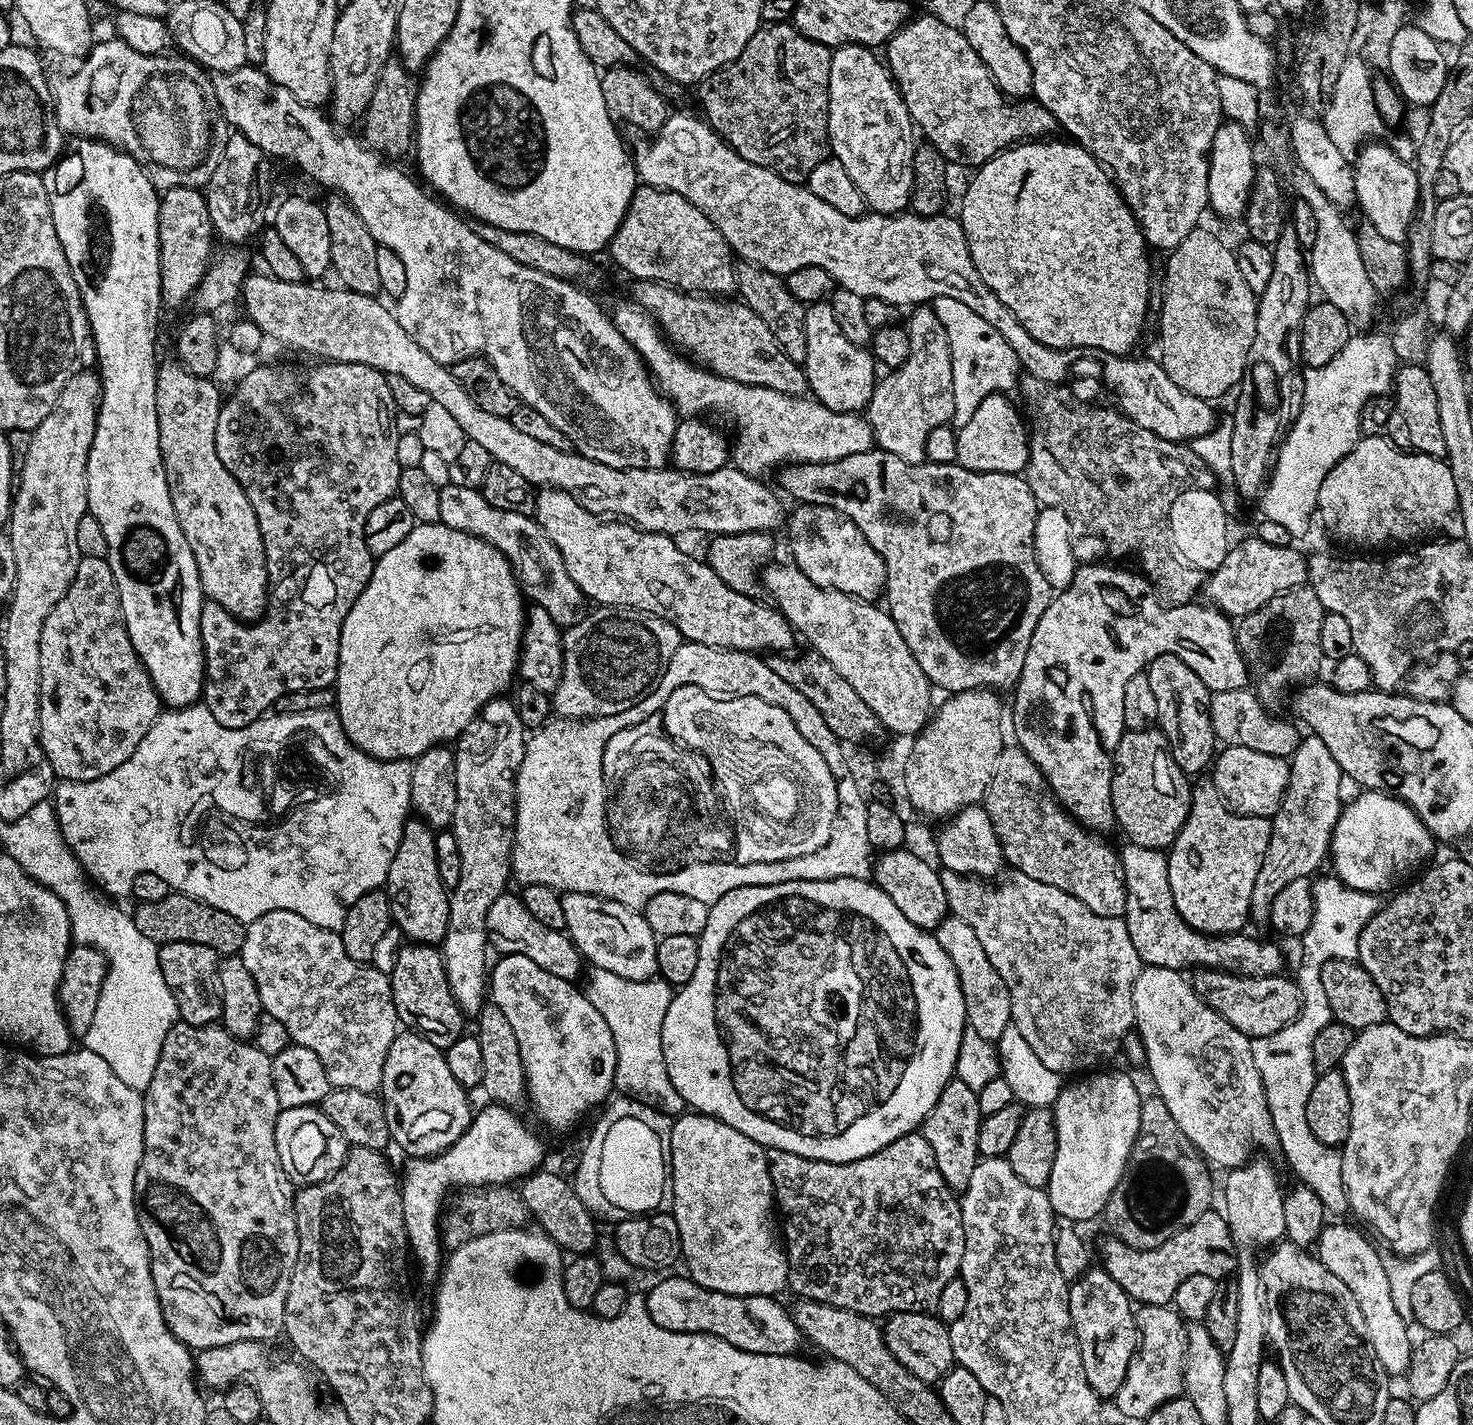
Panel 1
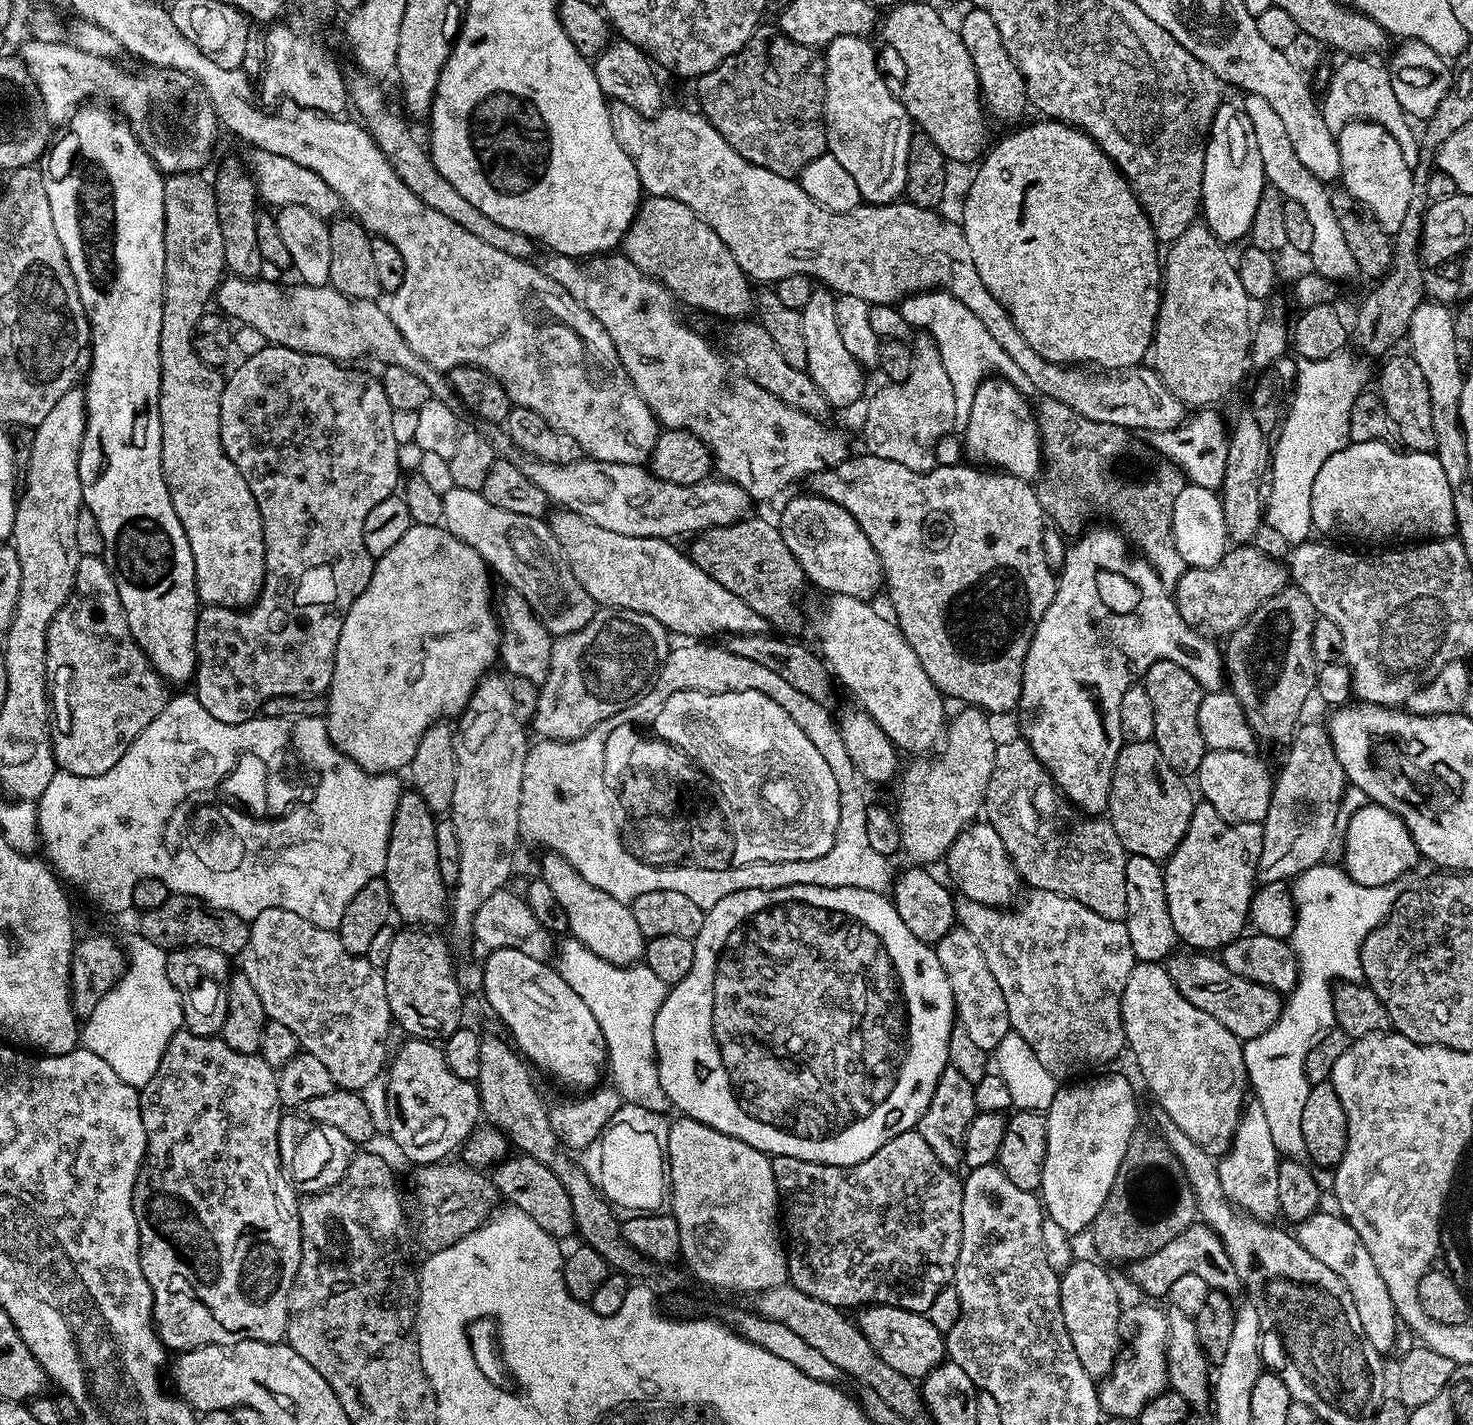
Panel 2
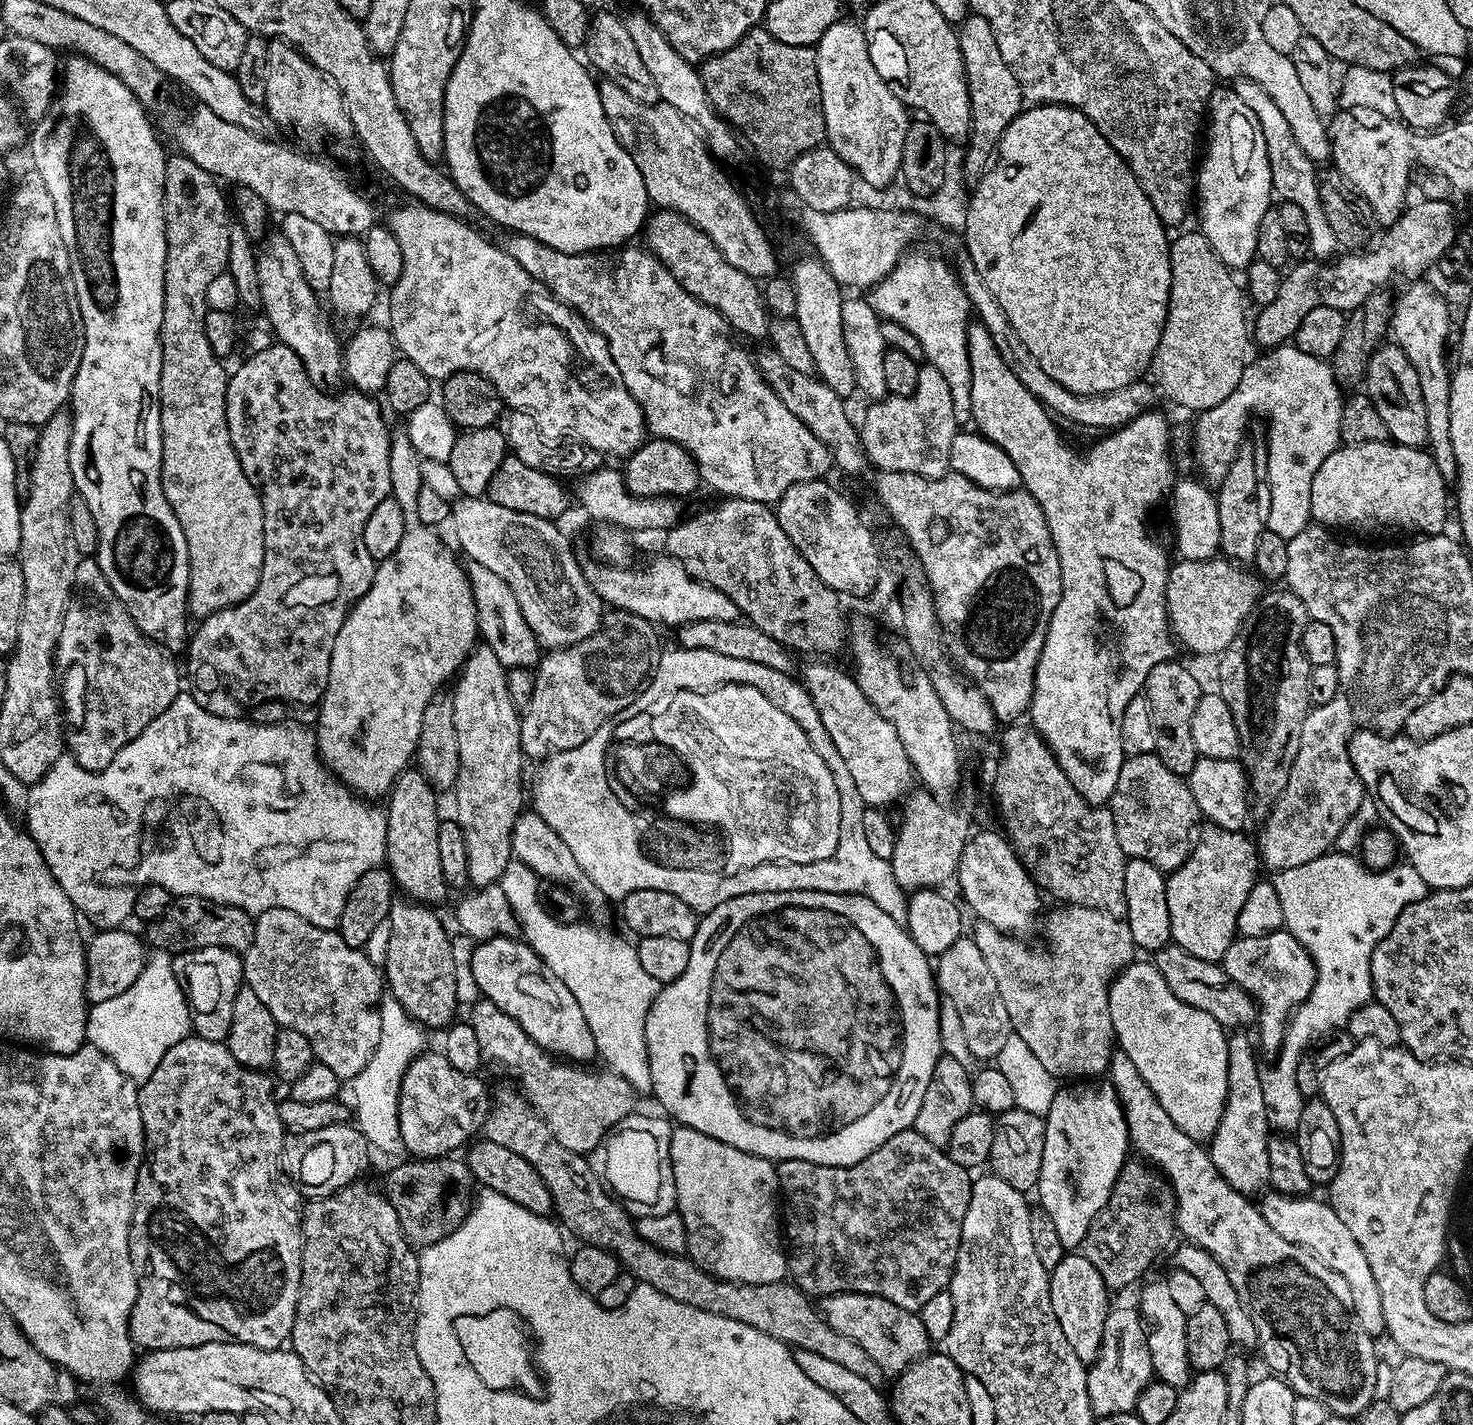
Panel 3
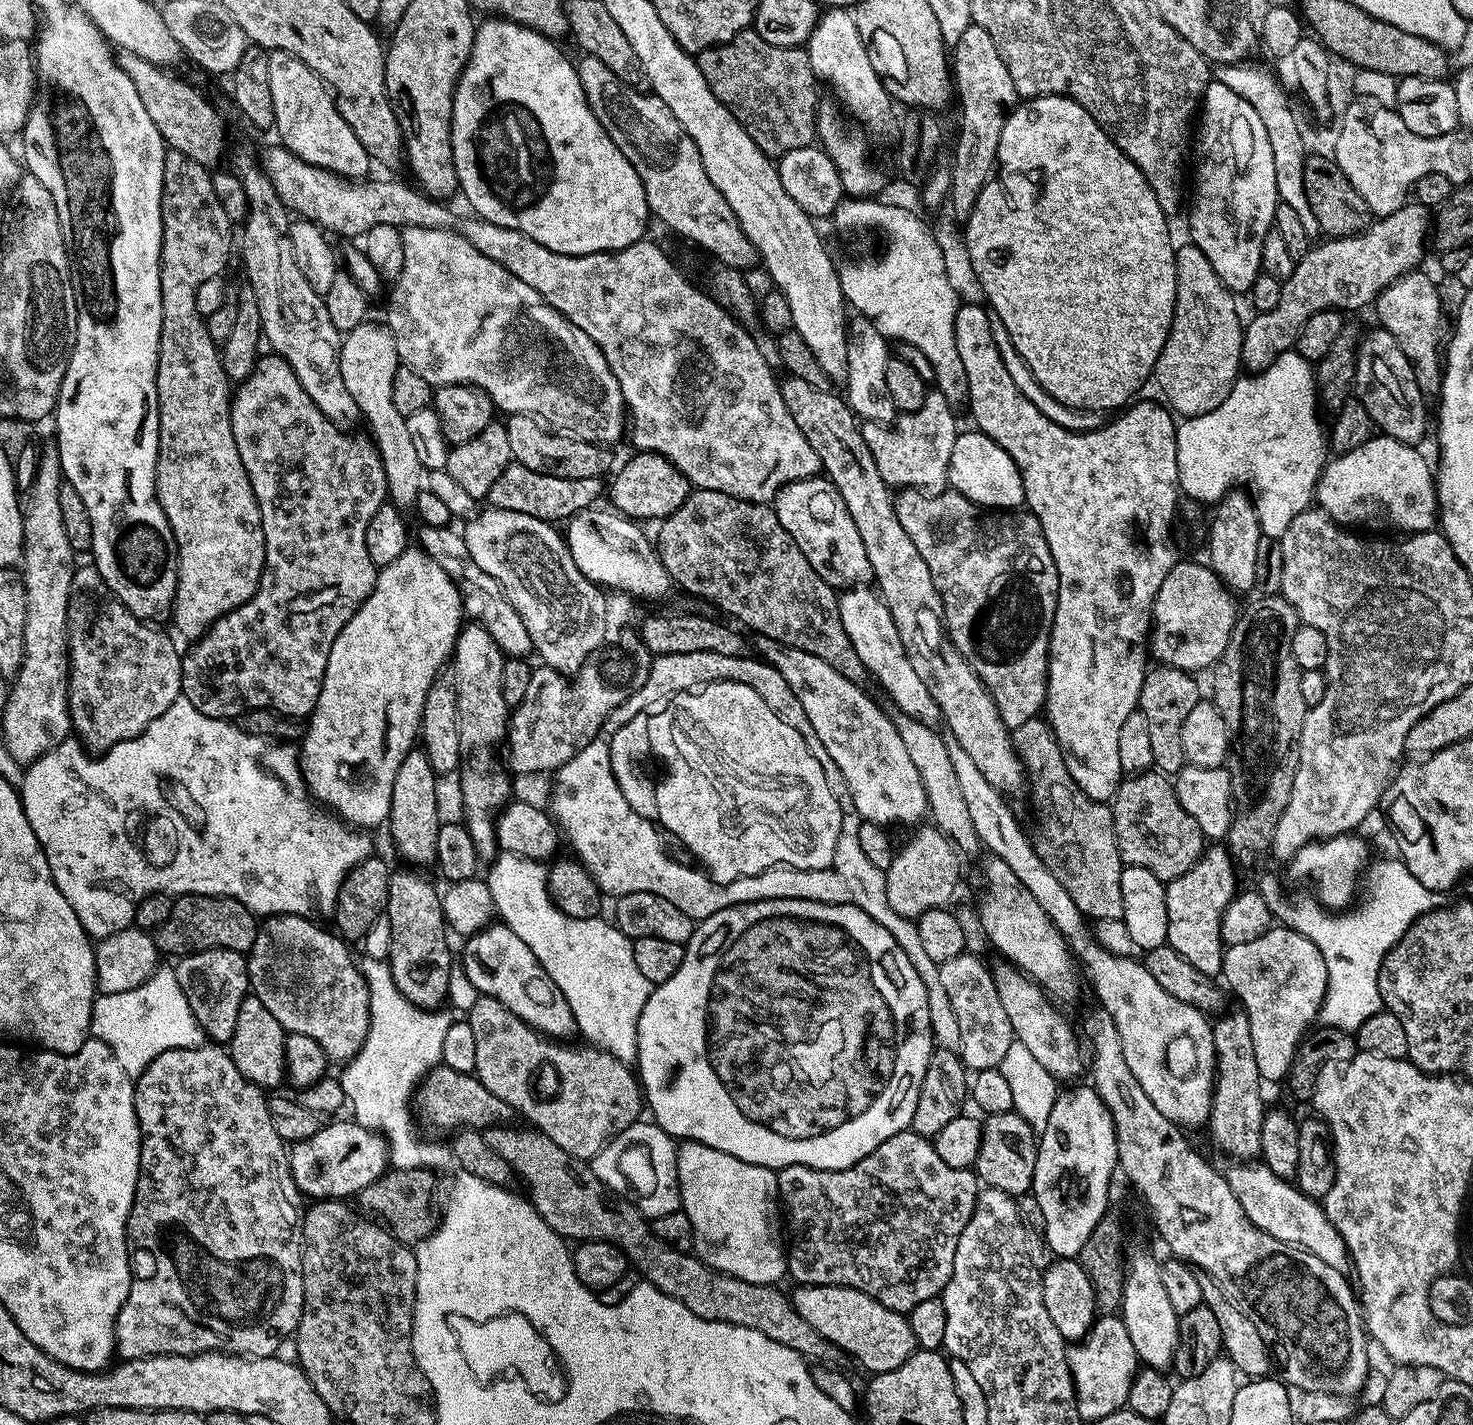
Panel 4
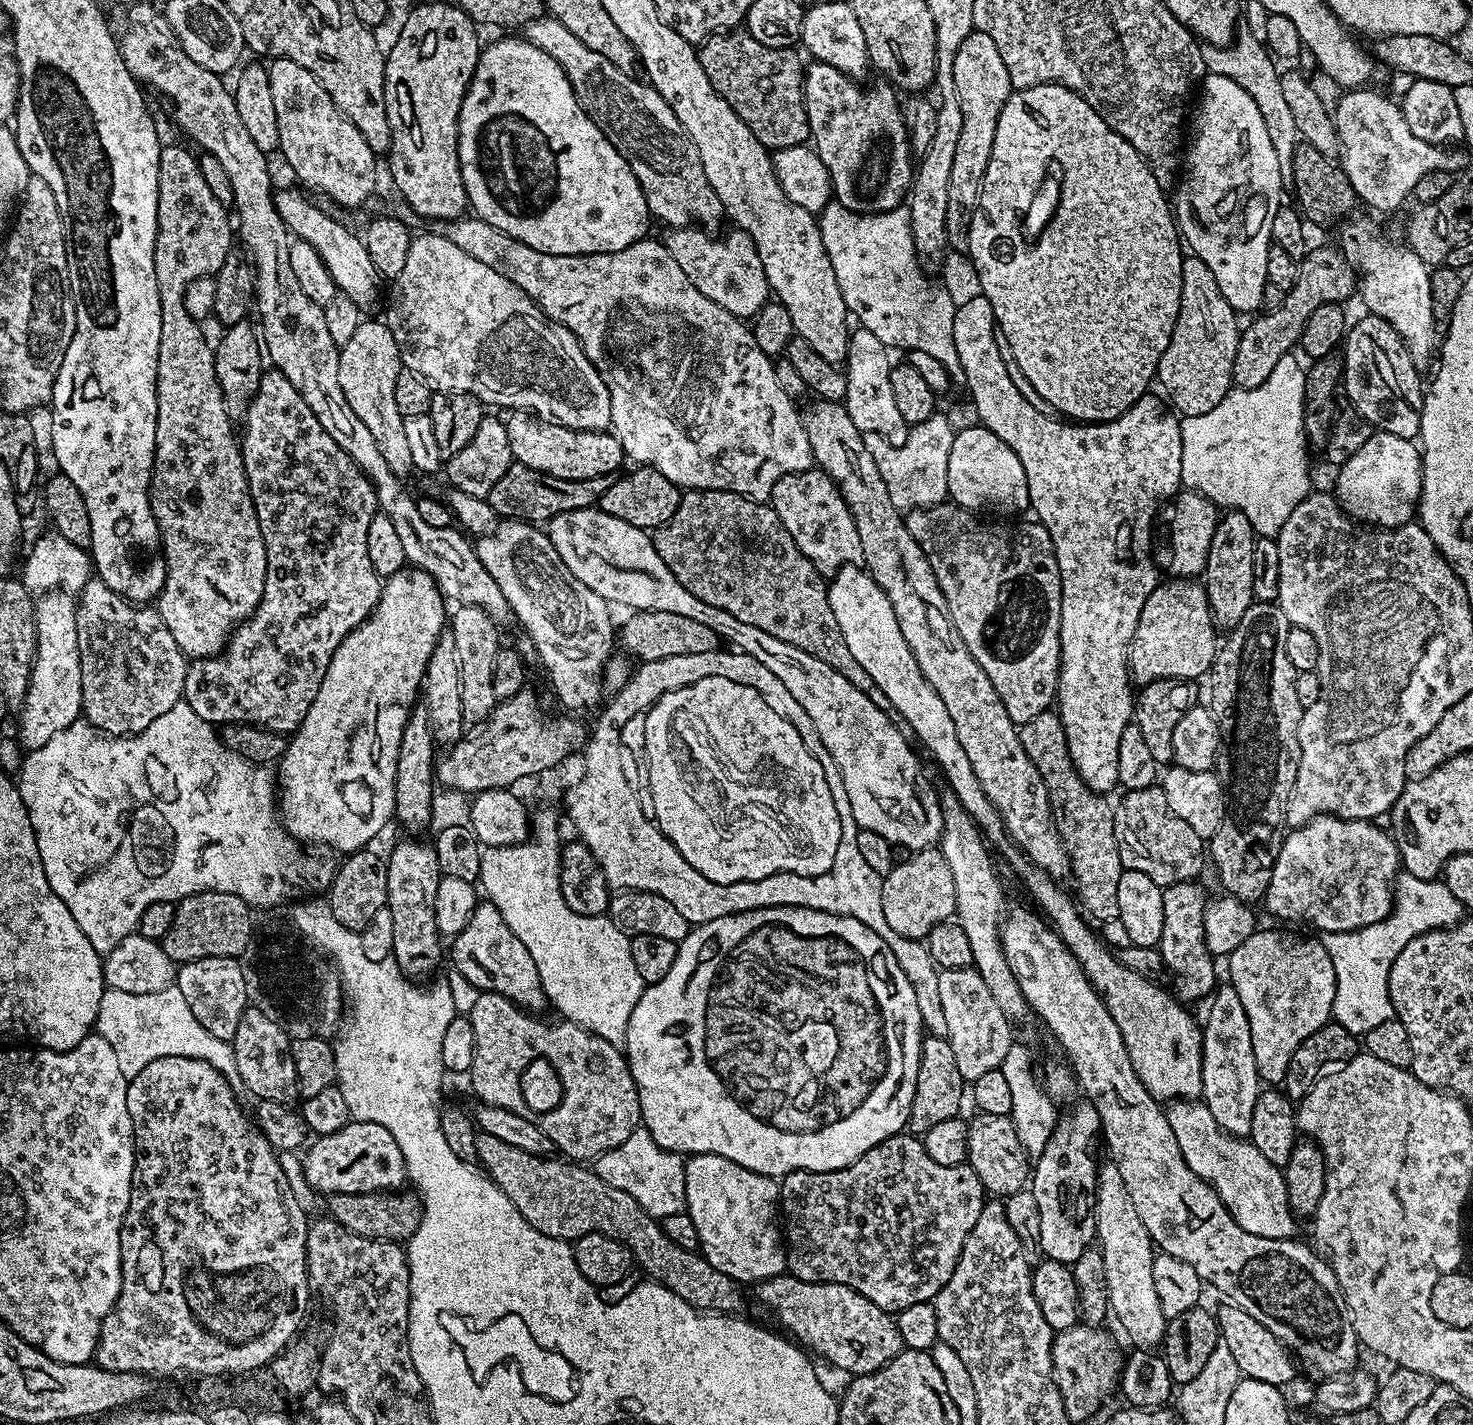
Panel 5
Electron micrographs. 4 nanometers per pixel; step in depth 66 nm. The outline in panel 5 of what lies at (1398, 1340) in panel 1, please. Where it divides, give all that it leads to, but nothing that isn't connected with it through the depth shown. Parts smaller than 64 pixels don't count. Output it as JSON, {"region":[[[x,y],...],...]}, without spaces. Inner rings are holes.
{"region":[[[1180,1098],[1169,1103],[1166,1111],[1182,1158],[1190,1170],[1219,1194],[1238,1226],[1242,1226],[1246,1234],[1258,1234],[1262,1238],[1293,1239],[1295,1232],[1292,1231],[1298,1220],[1286,1198],[1283,1171],[1275,1168],[1251,1140],[1224,1132],[1204,1103]]]}

